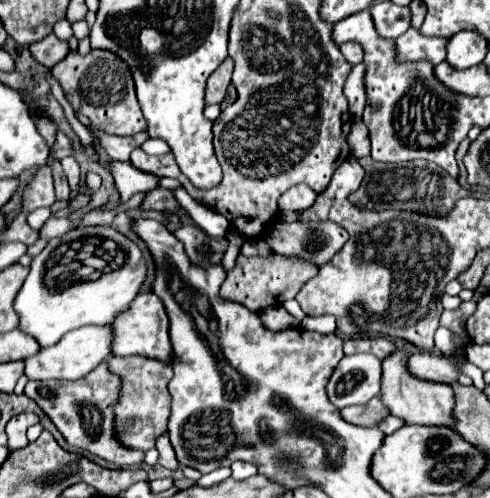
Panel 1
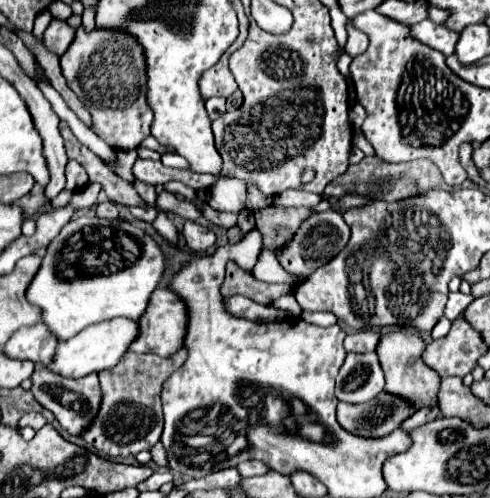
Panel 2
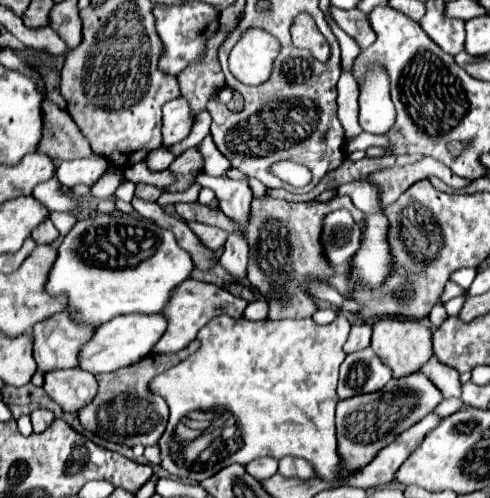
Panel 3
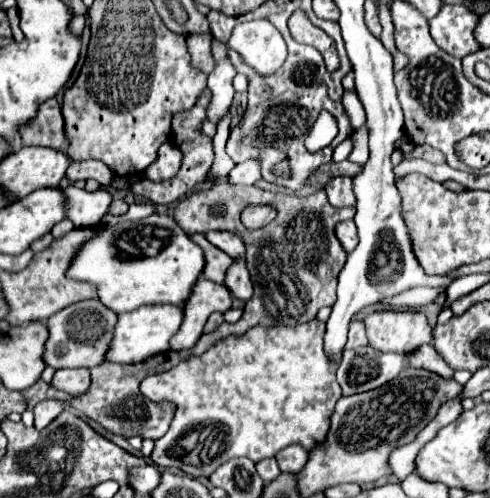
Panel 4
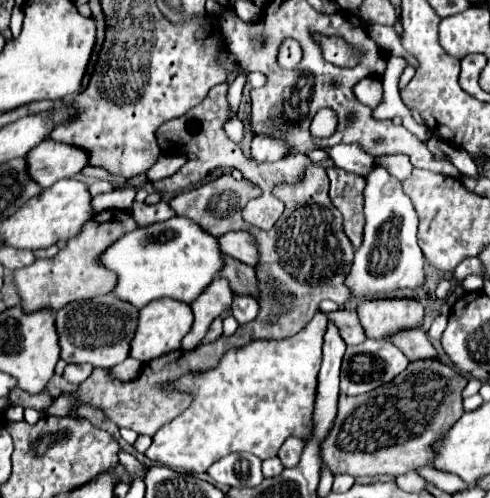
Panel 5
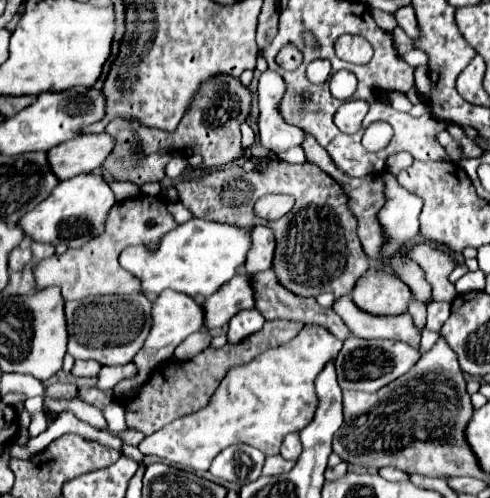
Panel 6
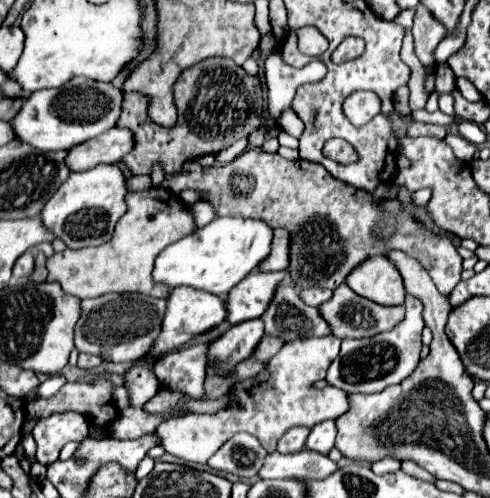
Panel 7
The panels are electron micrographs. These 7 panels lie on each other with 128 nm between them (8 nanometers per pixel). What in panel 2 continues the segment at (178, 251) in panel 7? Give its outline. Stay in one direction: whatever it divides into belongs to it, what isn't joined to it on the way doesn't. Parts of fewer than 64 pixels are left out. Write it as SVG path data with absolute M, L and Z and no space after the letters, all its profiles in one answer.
M80 216L72 218L62 228L62 232L48 244L46 256L42 258L40 268L26 290L26 300L42 310L40 318L48 326L48 330L56 336L56 340L68 340L94 322L112 318L138 320L140 314L146 310L148 298L154 292L162 276L162 270L164 270L164 256L160 248L140 228L124 232L124 222L120 220L110 222L110 220Z

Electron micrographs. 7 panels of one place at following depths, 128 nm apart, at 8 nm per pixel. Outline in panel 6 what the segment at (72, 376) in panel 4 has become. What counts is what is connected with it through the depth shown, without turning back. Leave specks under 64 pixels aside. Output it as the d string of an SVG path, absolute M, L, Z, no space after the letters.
M76 360L74 362L74 368L72 368L72 374L74 376L86 376L86 378L92 378L96 376L100 370L100 364L94 362L94 360Z

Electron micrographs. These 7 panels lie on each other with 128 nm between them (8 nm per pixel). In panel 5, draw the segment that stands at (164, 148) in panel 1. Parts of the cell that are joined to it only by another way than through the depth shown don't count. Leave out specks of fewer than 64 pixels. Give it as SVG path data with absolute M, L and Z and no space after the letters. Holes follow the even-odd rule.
M260 134L260 136L254 136L254 140L252 140L250 158L254 162L272 162L272 160L280 160L284 152L286 152L286 148L280 140ZM234 294L232 314L238 320L238 324L246 324L246 322L250 322L250 320L256 318L256 314L258 314L258 302L254 300L254 296Z

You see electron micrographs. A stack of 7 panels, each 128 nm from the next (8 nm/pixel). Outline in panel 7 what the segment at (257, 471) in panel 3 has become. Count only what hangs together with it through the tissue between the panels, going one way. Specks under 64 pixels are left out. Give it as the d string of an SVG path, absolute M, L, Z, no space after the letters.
M300 450L296 454L280 454L272 452L266 456L264 466L260 468L260 478L328 478L338 470L338 464L328 456Z

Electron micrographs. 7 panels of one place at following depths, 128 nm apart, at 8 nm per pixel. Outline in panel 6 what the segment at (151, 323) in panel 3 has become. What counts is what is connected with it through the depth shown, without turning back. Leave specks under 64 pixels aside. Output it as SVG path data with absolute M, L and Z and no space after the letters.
M164 290L154 306L152 306L152 328L150 328L150 334L144 342L144 346L140 348L140 352L134 356L134 364L138 369L136 377L125 379L118 383L113 389L113 395L115 398L124 398L124 396L132 396L139 392L142 384L148 381L148 376L152 372L152 368L160 366L162 362L166 362L168 358L174 356L174 350L176 346L186 340L192 332L198 332L202 330L202 320L204 320L204 312L200 308L200 304L186 296L186 294L180 294L180 292L174 292L174 290Z

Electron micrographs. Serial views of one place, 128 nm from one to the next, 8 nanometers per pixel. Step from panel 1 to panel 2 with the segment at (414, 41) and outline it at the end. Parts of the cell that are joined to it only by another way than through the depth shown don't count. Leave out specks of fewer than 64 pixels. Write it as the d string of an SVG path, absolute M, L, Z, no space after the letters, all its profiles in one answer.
M428 18L418 22L418 24L414 24L410 30L412 30L412 38L414 40L418 40L418 42L422 42L422 44L438 50L438 52L442 52L444 56L450 56L454 52L456 42L458 42L458 34L456 32L448 30L446 26L434 24Z

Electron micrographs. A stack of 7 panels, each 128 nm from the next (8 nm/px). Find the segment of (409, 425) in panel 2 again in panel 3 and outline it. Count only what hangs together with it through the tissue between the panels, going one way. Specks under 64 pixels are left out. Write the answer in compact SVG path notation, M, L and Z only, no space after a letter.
M450 398L450 400L442 400L436 408L434 408L434 414L438 414L440 418L446 418L450 414L454 414L456 410L462 408L462 400L456 400L456 398Z

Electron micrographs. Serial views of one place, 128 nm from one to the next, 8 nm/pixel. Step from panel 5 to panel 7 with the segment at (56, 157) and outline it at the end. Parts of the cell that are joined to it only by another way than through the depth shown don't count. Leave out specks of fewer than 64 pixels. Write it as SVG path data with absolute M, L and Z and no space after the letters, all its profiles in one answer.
M110 128L108 132L86 140L84 144L72 146L66 156L70 172L84 172L98 164L116 164L120 162L134 146L130 130Z

